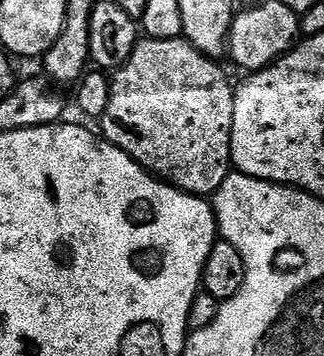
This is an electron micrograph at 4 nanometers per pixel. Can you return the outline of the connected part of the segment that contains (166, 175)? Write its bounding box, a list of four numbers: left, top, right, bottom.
[100,37,235,196]

